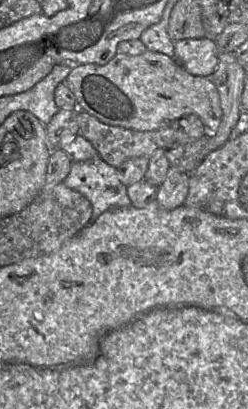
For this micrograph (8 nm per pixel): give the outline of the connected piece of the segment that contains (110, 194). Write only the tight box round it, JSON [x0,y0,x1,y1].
[63,156,131,224]

